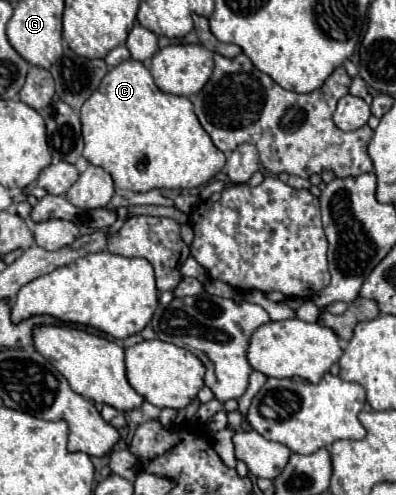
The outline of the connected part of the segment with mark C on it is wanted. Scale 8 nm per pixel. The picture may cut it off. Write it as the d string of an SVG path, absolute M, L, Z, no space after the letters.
M133 59L123 61L121 65L113 67L107 77L103 77L99 89L95 89L95 93L81 107L81 125L85 139L83 157L89 163L105 169L119 189L135 193L145 193L151 189L193 189L205 185L225 165L223 151L215 149L211 137L199 125L191 101L187 97L159 91L149 69Z

